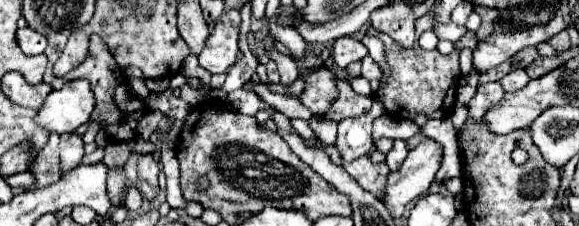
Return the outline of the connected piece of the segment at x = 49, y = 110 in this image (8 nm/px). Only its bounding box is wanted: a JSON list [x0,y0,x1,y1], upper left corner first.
[39,79,95,133]

